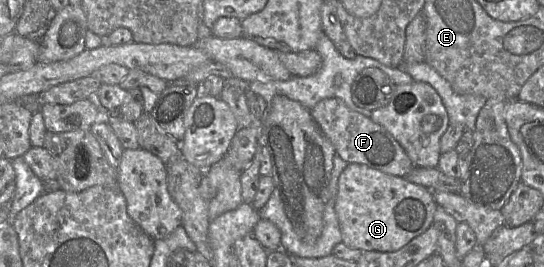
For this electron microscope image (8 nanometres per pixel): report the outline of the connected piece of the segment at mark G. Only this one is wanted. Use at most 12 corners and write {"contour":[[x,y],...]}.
{"contour":[[348,163],[341,243],[398,251],[433,225],[430,189]]}

